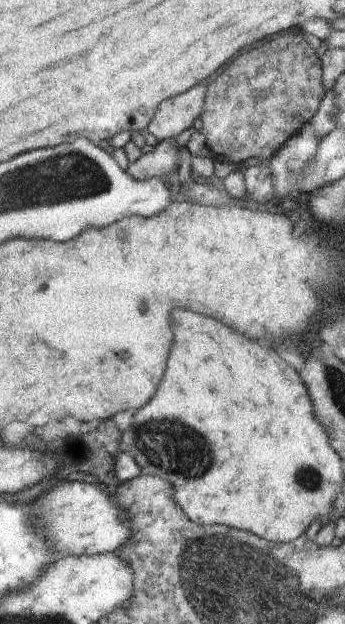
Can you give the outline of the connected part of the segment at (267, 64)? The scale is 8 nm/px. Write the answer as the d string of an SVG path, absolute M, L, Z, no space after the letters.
M285 33L259 47L247 50L236 57L217 77L207 85L207 100L201 112L203 129L199 131L206 137L207 147L213 153L213 161L231 166L244 163L247 159L269 159L297 135L317 113L325 95L322 65L316 50L304 38L305 33Z

